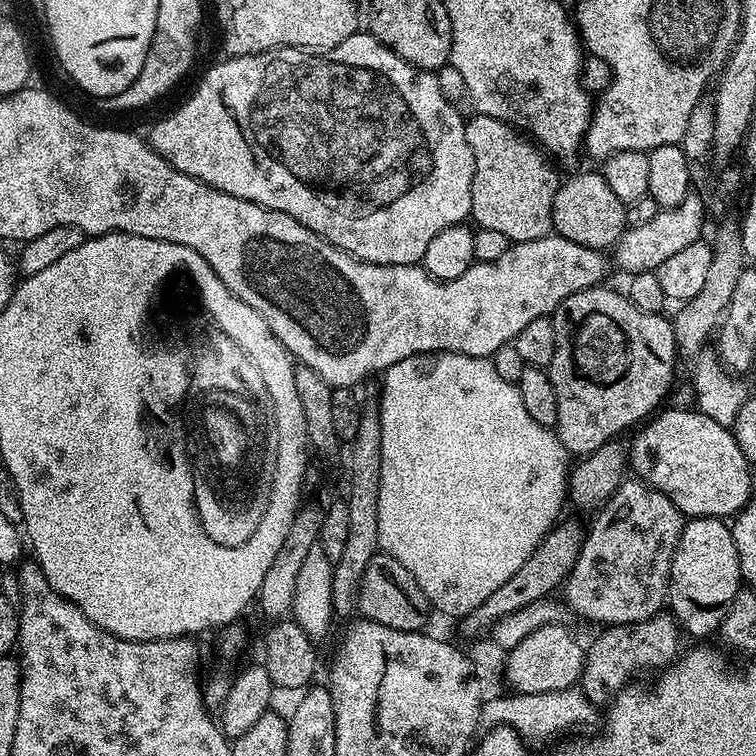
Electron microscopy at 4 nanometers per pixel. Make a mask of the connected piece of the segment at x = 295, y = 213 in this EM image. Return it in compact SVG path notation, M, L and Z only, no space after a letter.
M357 30L350 38L346 38L346 42L342 42L333 48L323 50L305 50L303 48L274 48L272 51L254 53L252 56L233 56L224 58L221 64L216 64L204 77L200 80L200 85L192 92L192 97L185 102L181 108L173 110L169 116L164 116L152 128L152 133L147 133L146 139L151 144L152 149L161 156L166 158L166 162L170 162L170 166L174 166L178 170L182 170L182 174L190 174L190 178L198 178L203 184L209 184L211 188L222 190L226 194L234 194L234 198L242 198L254 202L263 208L270 210L278 210L282 214L290 214L290 218L294 218L294 222L298 222L302 226L306 226L306 230L310 230L314 234L318 234L326 242L330 242L338 250L342 250L346 254L350 254L356 260L364 260L368 264L420 264L426 254L426 246L430 246L430 241L437 235L442 234L442 230L446 230L452 224L464 224L472 215L472 183L474 182L474 154L470 150L470 142L466 142L466 123L465 117L460 117L460 112L444 97L444 92L440 89L440 80L435 71L416 68L410 62L406 62L402 58L398 58L398 54L394 54L394 50L390 50L382 42L378 42L372 36L371 31Z

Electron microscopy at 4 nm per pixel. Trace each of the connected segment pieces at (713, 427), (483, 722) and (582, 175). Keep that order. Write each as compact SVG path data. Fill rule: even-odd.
M689 408L661 411L639 429L640 437L628 452L631 471L636 471L633 473L651 488L666 494L685 517L735 517L750 498L753 469L742 450L738 450L731 427Z
M578 686L562 691L546 691L543 694L511 693L507 695L490 699L487 697L481 703L479 714L481 729L487 730L496 728L498 725L506 725L515 729L526 740L532 741L548 738L576 724L594 726L602 720L599 707L594 705L583 689Z
M599 171L580 172L557 187L552 207L552 227L555 235L578 242L578 246L608 250L626 231L625 207L614 190L606 186L606 178Z

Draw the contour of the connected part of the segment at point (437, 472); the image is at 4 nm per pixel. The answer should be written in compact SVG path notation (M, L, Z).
M446 352L435 357L433 364L427 364L424 356L411 356L402 362L394 362L394 366L385 368L382 373L384 388L378 392L378 407L380 409L380 425L382 426L382 478L378 486L378 538L380 539L380 552L385 556L392 556L406 570L414 582L426 594L429 605L448 616L462 618L470 614L506 578L514 575L514 570L530 558L532 551L539 546L546 533L561 519L560 510L566 505L568 491L568 478L570 475L570 453L566 446L556 437L551 428L543 428L530 414L526 414L526 406L522 406L522 394L516 384L506 382L498 370L494 370L491 359L482 356L467 356Z

